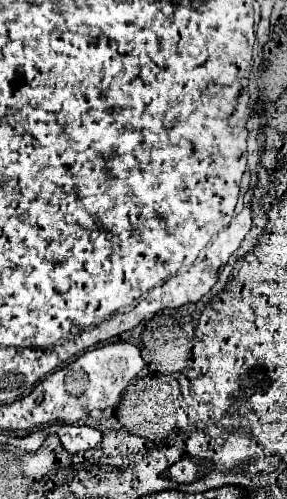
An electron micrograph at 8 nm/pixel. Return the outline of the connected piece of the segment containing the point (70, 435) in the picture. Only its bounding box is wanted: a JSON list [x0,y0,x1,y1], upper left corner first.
[53,425,103,455]

